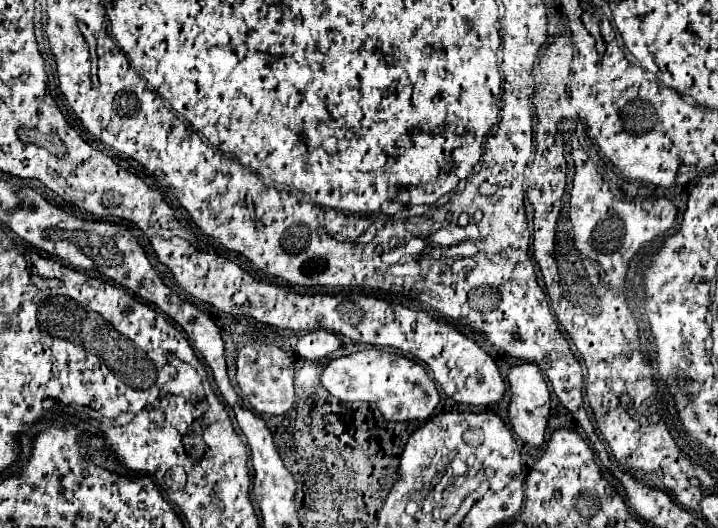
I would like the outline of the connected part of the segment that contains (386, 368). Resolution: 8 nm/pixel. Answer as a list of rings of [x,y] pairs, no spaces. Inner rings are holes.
[[[376,348],[352,352],[342,358],[332,358],[320,374],[320,384],[342,402],[372,402],[386,420],[428,420],[440,402],[438,390],[426,370],[398,354],[388,354]]]

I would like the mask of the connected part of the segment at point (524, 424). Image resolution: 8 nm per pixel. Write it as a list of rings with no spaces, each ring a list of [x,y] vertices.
[[[520,364],[512,366],[508,370],[508,392],[510,392],[510,404],[508,404],[508,418],[514,428],[514,432],[528,444],[528,446],[540,446],[544,442],[548,418],[550,418],[550,392],[544,380],[544,374],[538,370],[536,364]]]

